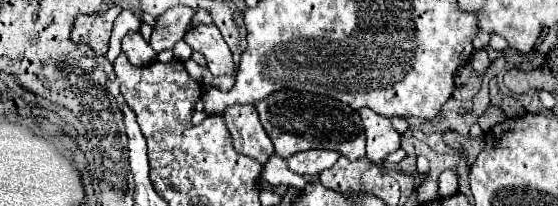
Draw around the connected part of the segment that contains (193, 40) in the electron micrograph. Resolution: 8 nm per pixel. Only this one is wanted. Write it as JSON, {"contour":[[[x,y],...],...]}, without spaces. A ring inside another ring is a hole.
{"contour":[[[195,25],[185,31],[183,39],[193,51],[203,53],[203,57],[207,59],[207,67],[215,77],[235,73],[231,49],[225,43],[217,25]]]}

